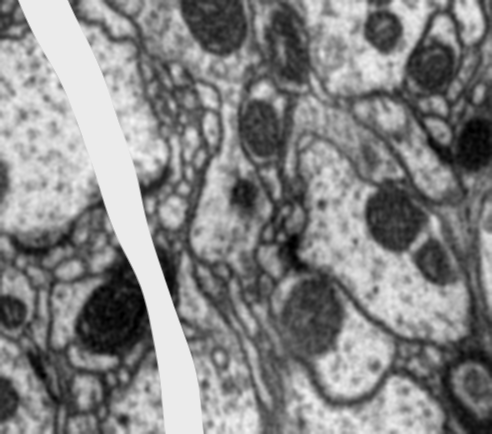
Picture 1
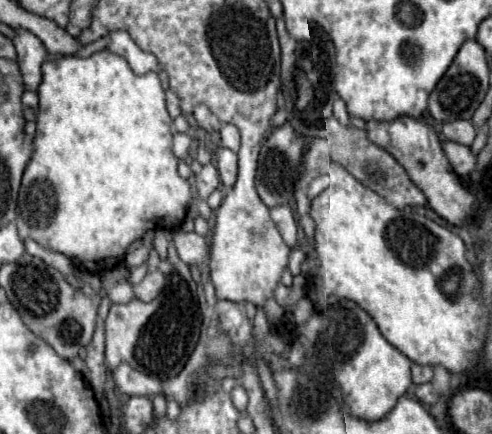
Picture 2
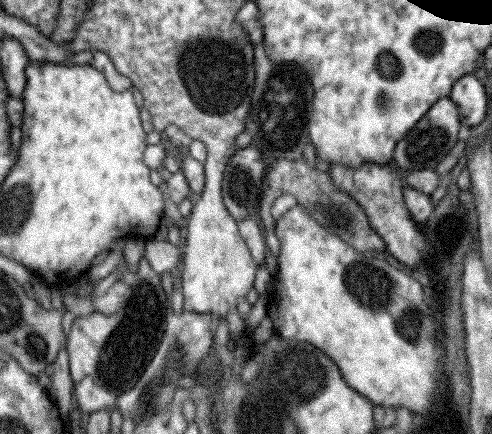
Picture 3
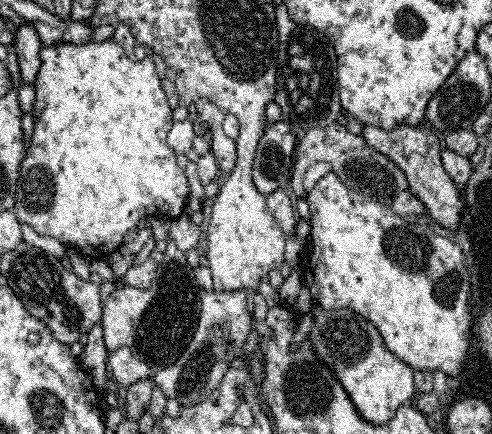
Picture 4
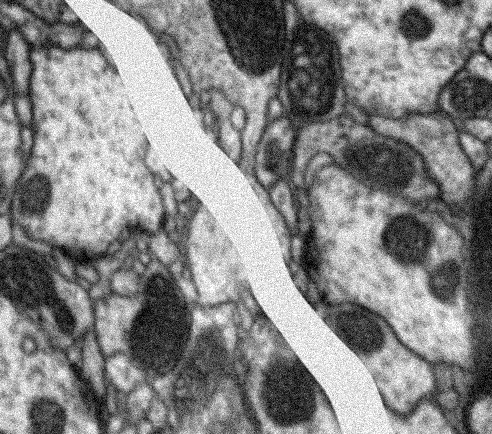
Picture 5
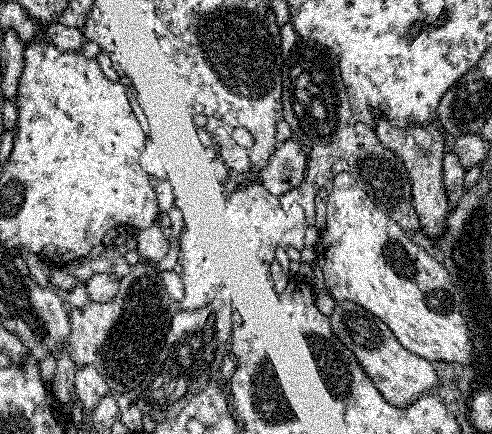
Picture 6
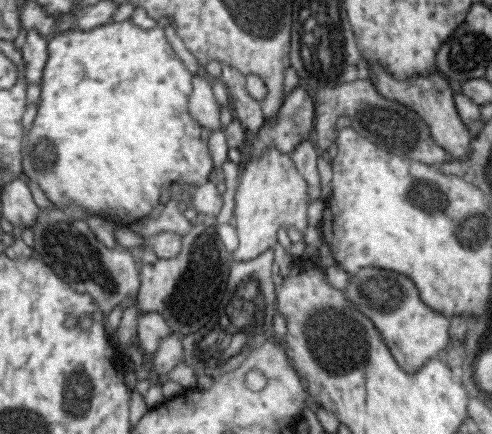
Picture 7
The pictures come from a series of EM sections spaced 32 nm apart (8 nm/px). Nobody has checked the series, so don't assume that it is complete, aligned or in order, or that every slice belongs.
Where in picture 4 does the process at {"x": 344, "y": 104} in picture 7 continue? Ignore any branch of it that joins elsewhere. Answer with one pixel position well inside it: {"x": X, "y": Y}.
{"x": 371, "y": 174}

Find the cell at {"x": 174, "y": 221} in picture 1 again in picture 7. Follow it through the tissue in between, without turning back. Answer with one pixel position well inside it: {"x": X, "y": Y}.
{"x": 206, "y": 201}

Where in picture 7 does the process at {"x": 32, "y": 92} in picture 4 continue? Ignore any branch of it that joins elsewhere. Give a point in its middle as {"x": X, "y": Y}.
{"x": 34, "y": 91}

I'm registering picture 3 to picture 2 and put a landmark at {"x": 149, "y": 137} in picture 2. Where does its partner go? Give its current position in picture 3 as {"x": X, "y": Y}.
{"x": 125, "y": 147}

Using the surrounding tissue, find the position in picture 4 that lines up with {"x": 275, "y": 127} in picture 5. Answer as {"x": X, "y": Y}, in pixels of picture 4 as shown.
{"x": 272, "y": 133}

